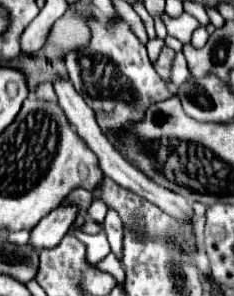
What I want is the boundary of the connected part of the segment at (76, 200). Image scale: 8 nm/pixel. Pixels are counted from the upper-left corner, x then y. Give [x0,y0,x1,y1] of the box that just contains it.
[62,189,92,227]

